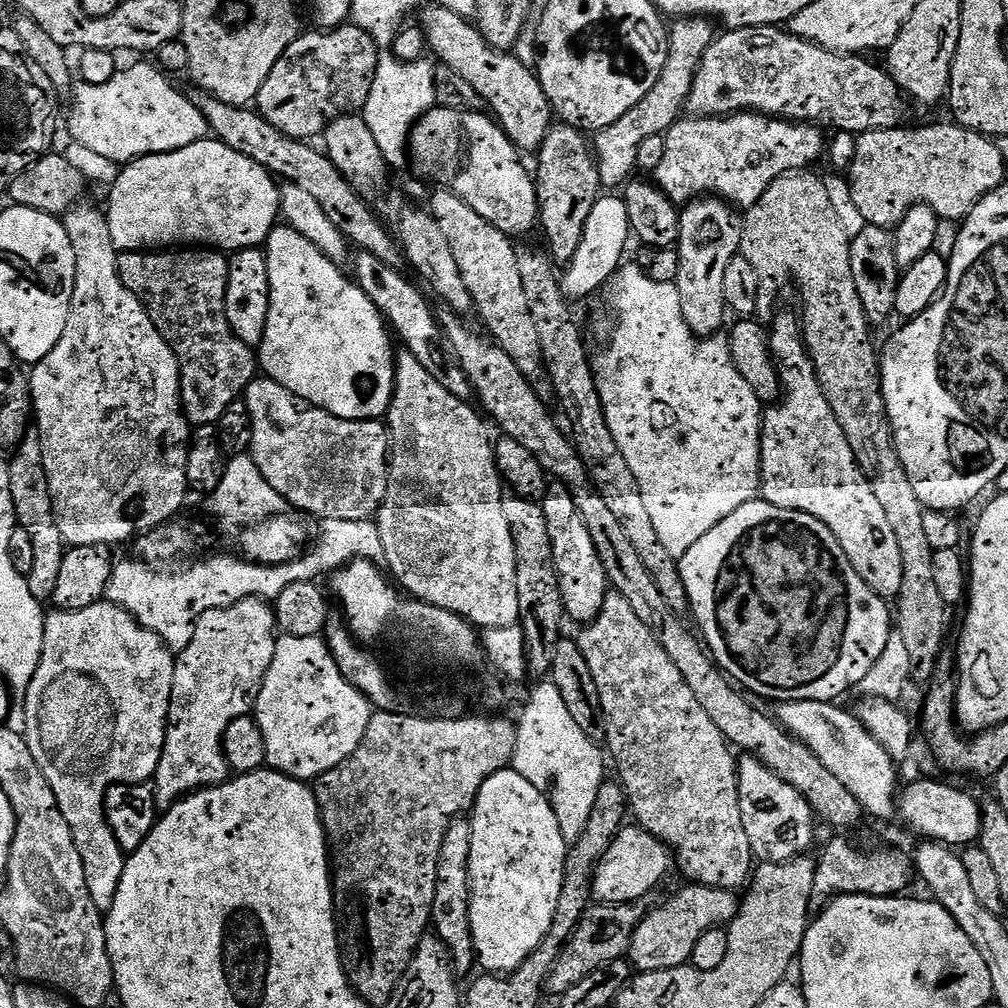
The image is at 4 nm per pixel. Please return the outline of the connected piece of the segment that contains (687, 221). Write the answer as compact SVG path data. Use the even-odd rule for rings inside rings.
M701 198L683 205L678 245L680 262L675 285L682 298L682 314L695 336L715 337L724 324L724 315L729 315L725 295L726 268L740 252L743 233L741 213L727 200Z

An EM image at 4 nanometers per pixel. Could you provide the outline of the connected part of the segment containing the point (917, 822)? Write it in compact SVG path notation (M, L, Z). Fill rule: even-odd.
M916 780L913 784L905 783L898 796L898 820L904 823L912 832L924 836L925 841L937 844L946 844L953 850L972 846L980 839L982 831L982 814L980 813L981 801L975 800L968 792L955 788L952 784L943 784L940 780Z

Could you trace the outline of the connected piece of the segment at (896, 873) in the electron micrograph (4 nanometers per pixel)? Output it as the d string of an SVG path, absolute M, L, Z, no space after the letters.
M847 835L836 837L818 856L814 874L814 890L810 894L810 913L819 914L827 908L831 900L838 896L894 896L899 897L914 880L914 860L911 855L896 848L872 848L867 852L847 840Z

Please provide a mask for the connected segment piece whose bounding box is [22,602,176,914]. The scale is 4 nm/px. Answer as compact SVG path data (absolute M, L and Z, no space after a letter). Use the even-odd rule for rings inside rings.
M101 602L86 606L86 610L56 608L45 615L42 658L38 662L34 682L30 682L26 694L22 697L22 703L26 706L26 730L23 738L30 746L30 754L34 754L34 762L38 762L38 768L46 774L58 798L58 806L70 826L70 834L74 834L74 846L78 846L78 854L82 854L82 862L86 870L86 886L90 889L90 896L94 898L94 906L98 906L102 914L106 914L110 906L114 906L114 894L118 894L118 882L122 882L122 870L126 859L126 853L118 846L118 838L114 838L114 830L104 819L104 796L115 784L143 784L155 777L168 733L168 711L174 690L175 669L176 656L168 647L168 643L158 634L148 630L146 626L139 624L125 608L119 608L117 604Z

